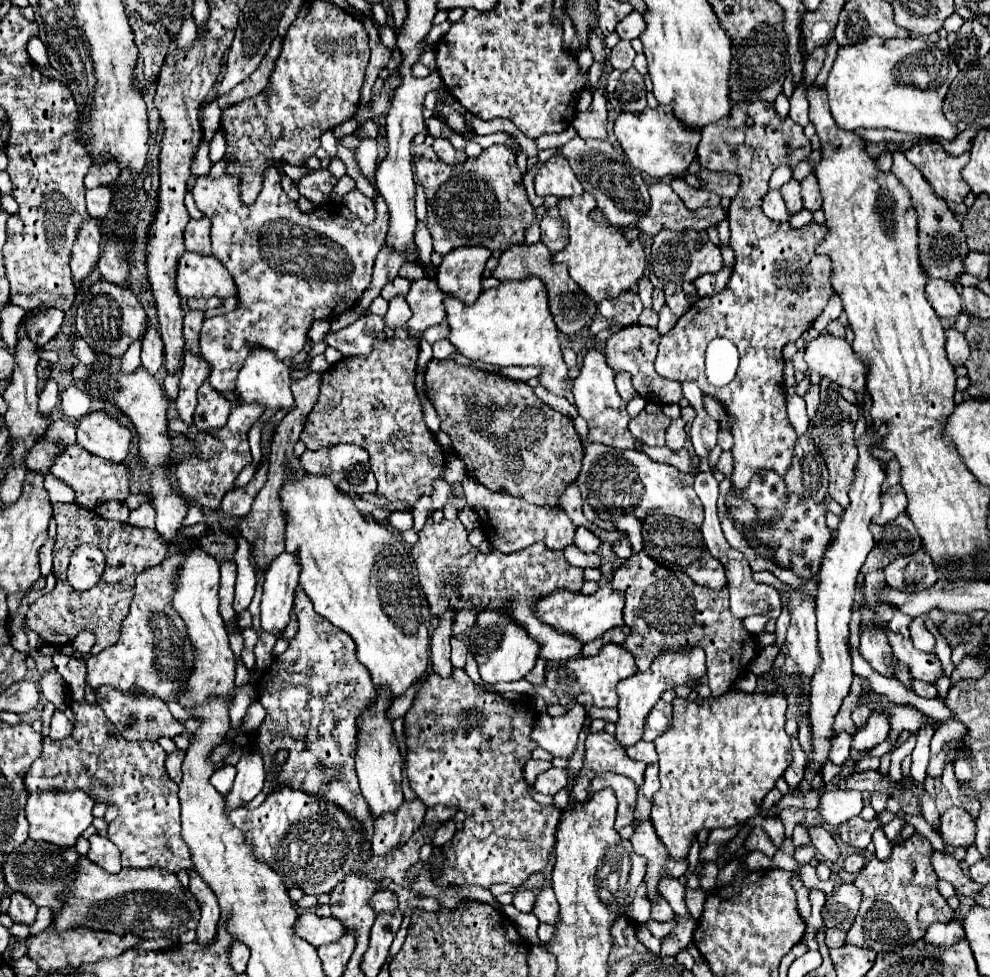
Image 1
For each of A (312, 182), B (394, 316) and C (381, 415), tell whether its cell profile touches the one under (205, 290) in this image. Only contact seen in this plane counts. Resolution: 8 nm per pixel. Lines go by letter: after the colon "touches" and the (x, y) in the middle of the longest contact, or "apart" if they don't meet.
A: apart
B: apart
C: apart

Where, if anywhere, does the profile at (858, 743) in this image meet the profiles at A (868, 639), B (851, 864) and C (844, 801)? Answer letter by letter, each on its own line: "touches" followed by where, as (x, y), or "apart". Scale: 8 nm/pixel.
A: apart
B: apart
C: apart

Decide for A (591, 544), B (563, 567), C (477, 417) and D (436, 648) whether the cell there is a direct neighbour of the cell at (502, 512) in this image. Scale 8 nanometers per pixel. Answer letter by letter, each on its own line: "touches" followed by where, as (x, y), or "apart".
A: touches (574, 535)
B: touches (528, 547)
C: touches (509, 494)
D: apart

